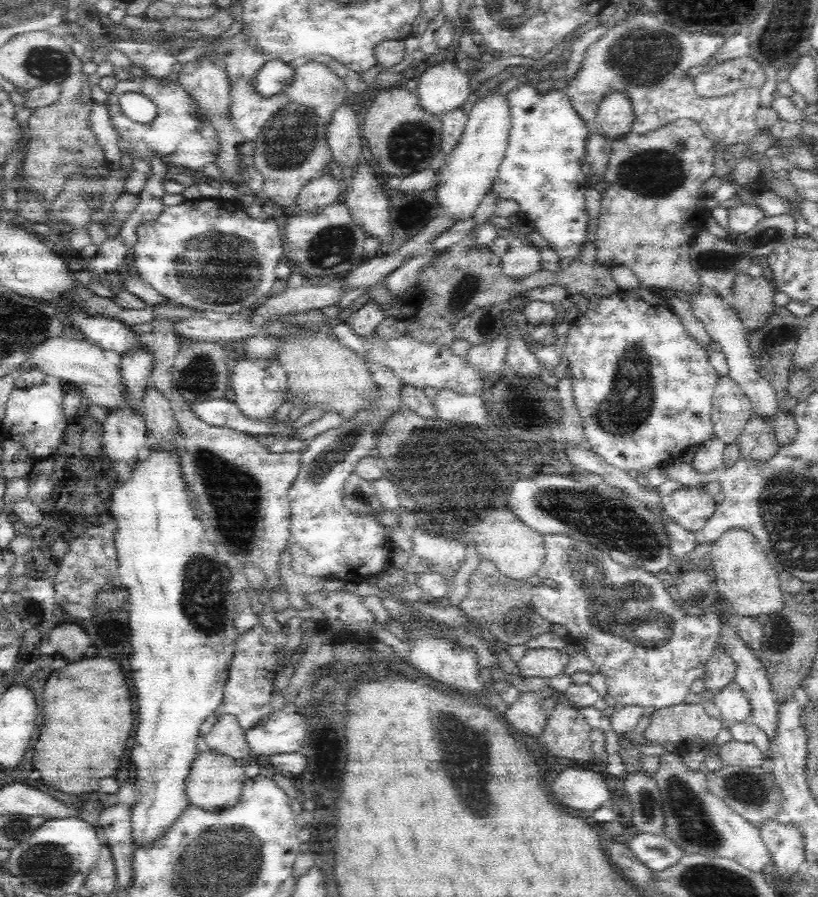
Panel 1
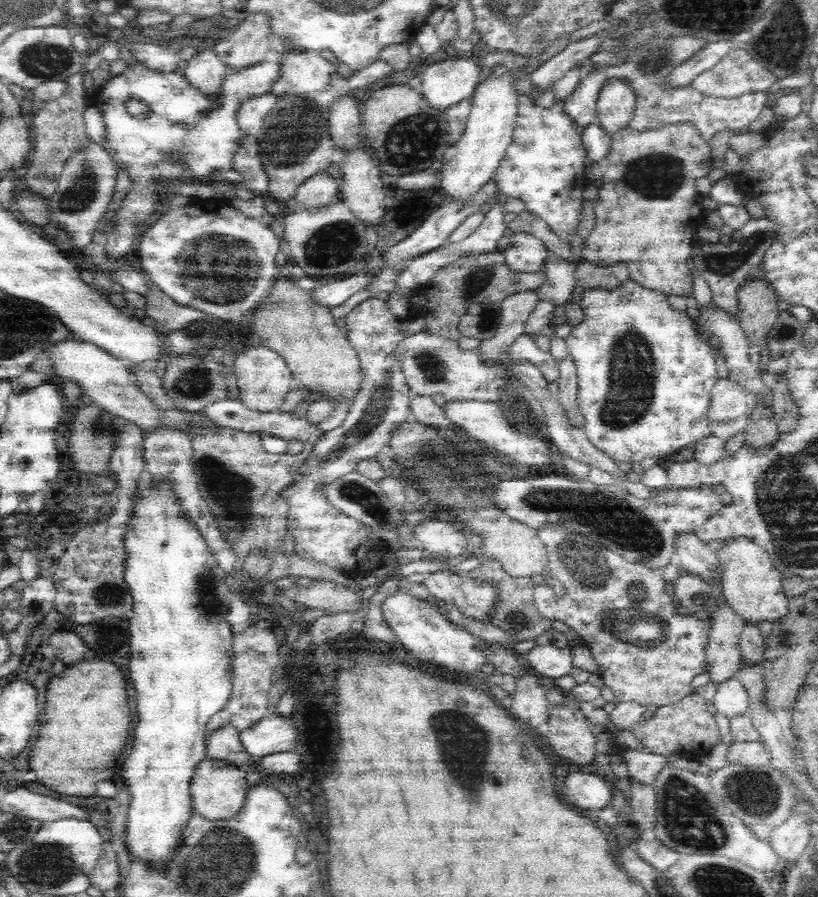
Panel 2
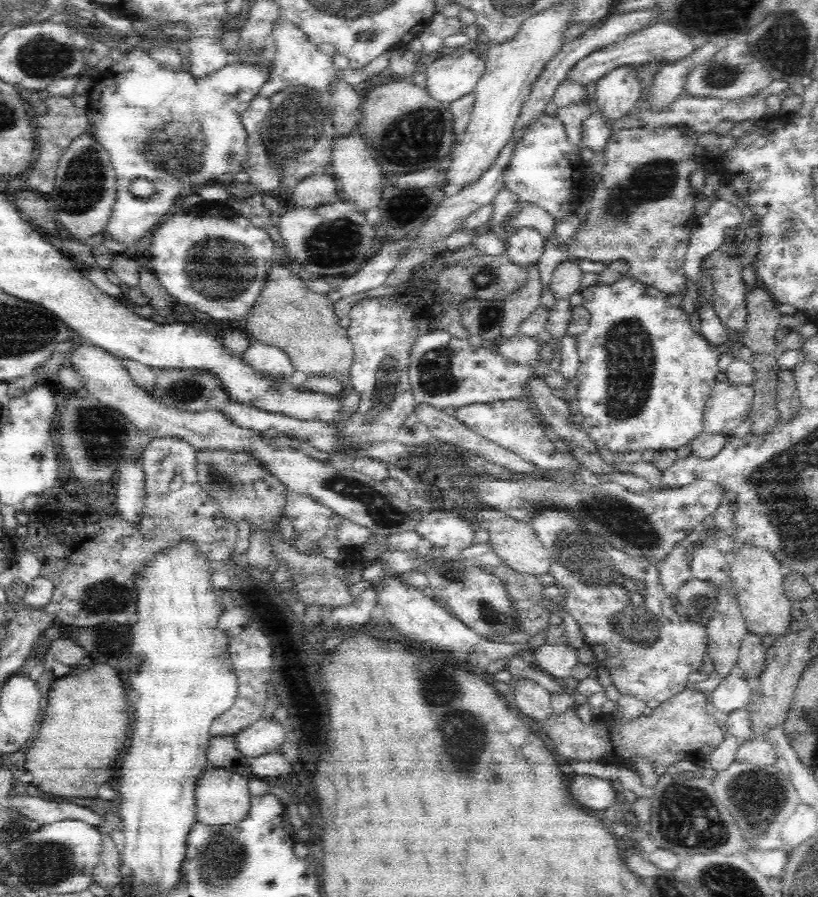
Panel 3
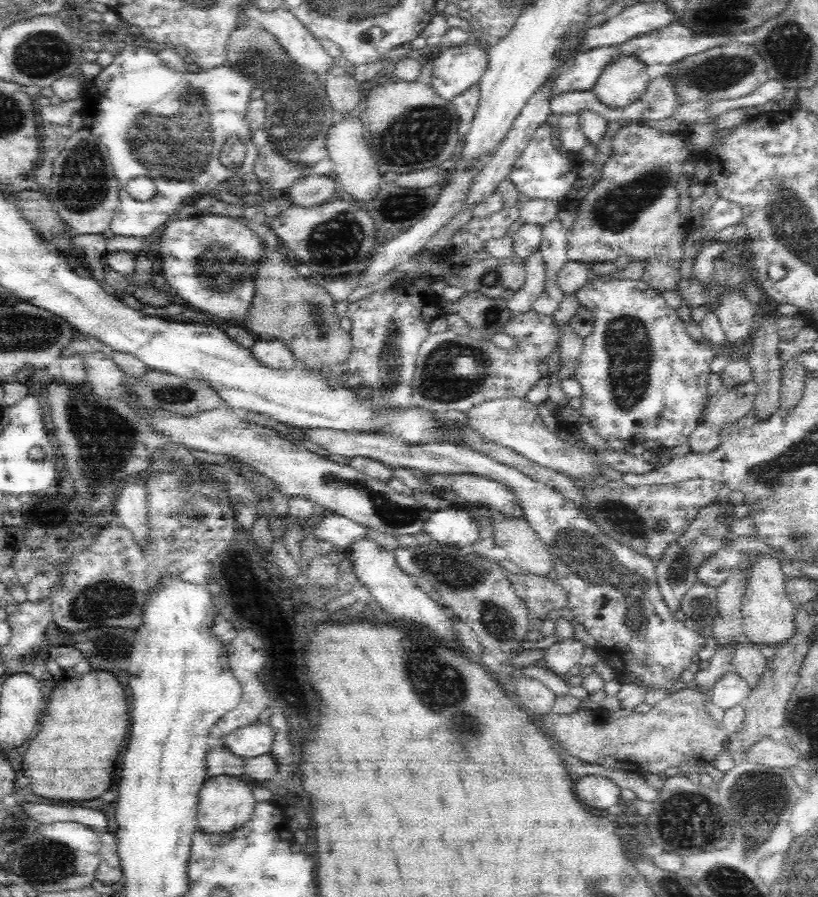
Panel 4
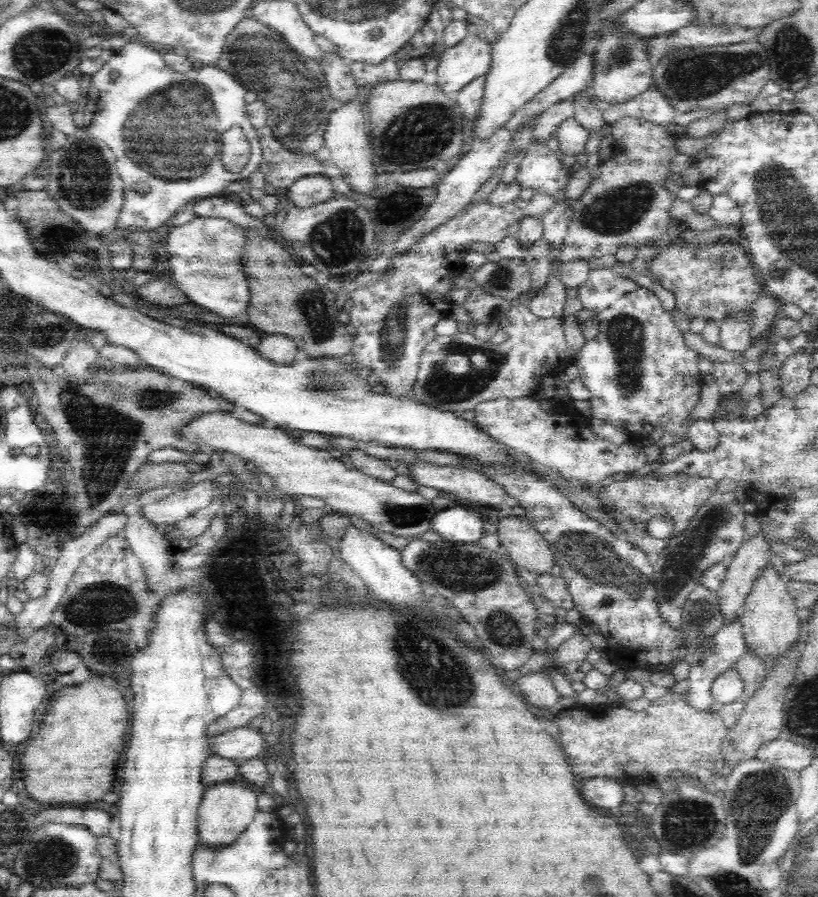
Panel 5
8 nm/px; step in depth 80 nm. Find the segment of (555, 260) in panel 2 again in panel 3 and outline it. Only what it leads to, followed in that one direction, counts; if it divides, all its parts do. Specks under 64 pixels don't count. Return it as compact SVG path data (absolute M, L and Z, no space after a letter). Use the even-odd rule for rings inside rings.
M566 260L560 262L560 264L556 264L556 268L552 270L550 284L548 284L555 302L558 302L558 300L566 300L575 292L580 292L582 274L583 272L578 265L572 261Z

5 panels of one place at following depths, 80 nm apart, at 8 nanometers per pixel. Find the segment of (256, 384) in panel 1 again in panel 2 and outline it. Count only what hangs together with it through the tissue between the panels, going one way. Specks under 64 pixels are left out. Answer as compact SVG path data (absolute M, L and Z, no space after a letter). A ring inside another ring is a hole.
M246 347L239 349L235 358L234 372L236 372L239 399L244 407L260 413L276 412L290 392L292 375L286 367L284 359L270 347Z

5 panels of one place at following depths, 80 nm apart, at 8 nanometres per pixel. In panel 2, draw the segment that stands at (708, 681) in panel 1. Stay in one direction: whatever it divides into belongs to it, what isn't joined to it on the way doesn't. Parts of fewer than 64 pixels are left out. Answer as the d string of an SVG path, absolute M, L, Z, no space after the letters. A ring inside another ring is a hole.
M728 604L710 617L712 628L705 662L710 675L709 682L718 687L737 676L741 668L739 635L745 620L736 615Z

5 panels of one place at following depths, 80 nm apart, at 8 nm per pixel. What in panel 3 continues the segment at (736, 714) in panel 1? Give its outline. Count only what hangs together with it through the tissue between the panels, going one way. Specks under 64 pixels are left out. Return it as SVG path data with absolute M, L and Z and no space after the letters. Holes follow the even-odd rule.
M735 672L726 676L710 696L711 704L726 716L736 710L747 709L751 702L753 689L745 678Z

